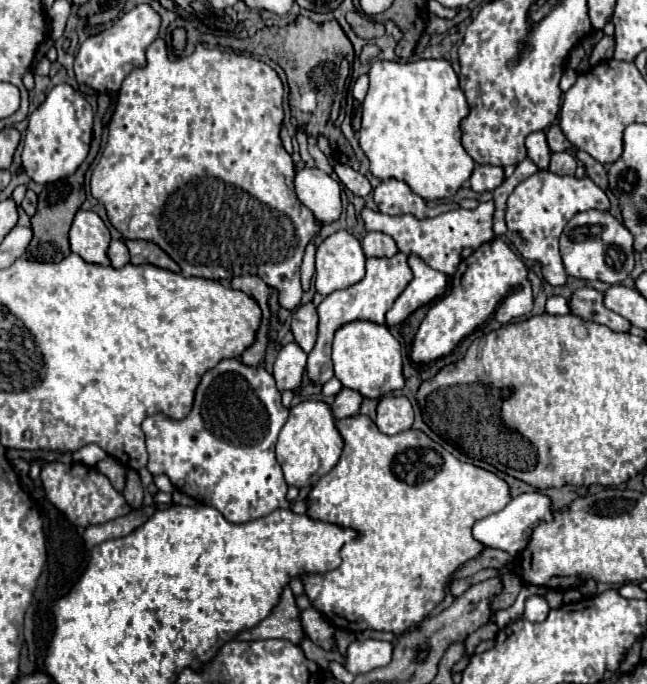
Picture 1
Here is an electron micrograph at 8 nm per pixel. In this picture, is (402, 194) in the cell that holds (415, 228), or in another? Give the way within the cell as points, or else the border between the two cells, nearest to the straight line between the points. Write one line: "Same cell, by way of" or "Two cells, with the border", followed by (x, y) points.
Two cells, with the border (379, 212), (391, 216), (410, 214), (422, 220), (434, 218), (442, 213), (455, 211), (460, 208)

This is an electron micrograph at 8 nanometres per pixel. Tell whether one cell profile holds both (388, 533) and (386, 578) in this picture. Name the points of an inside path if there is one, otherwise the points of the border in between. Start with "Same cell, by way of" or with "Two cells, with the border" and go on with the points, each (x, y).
Same cell, by way of (395, 563)

